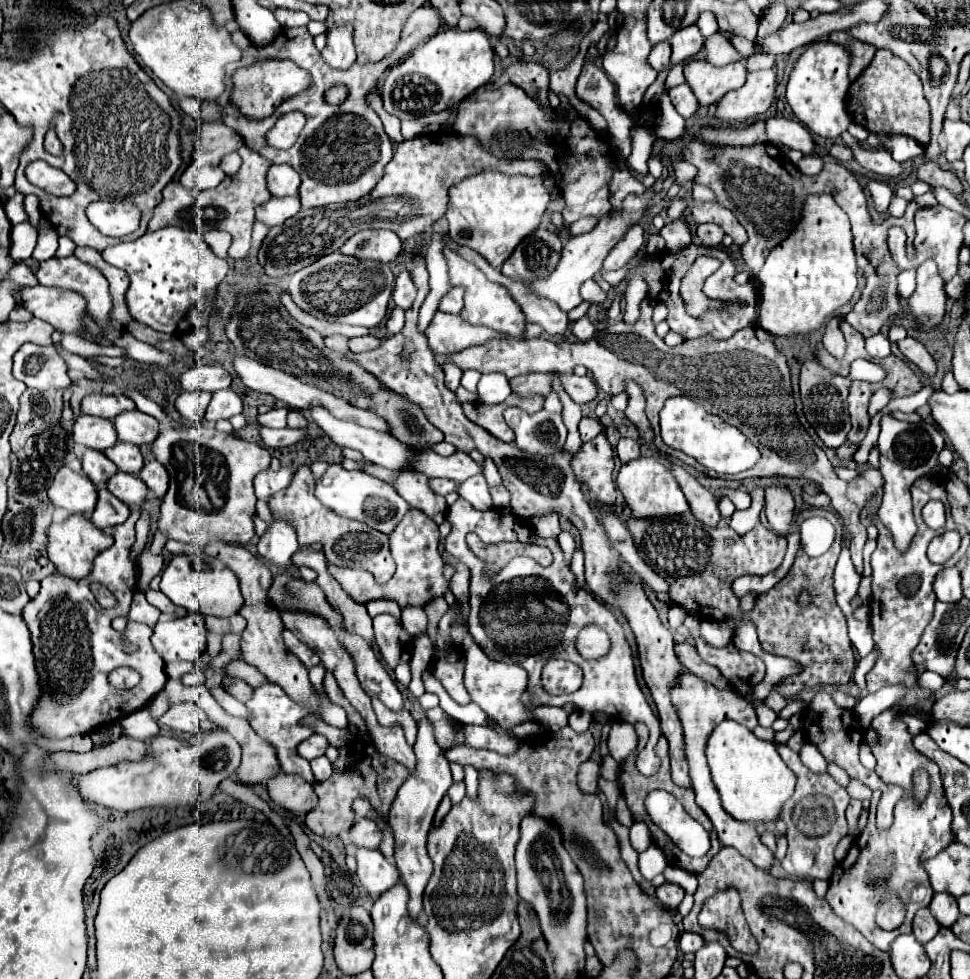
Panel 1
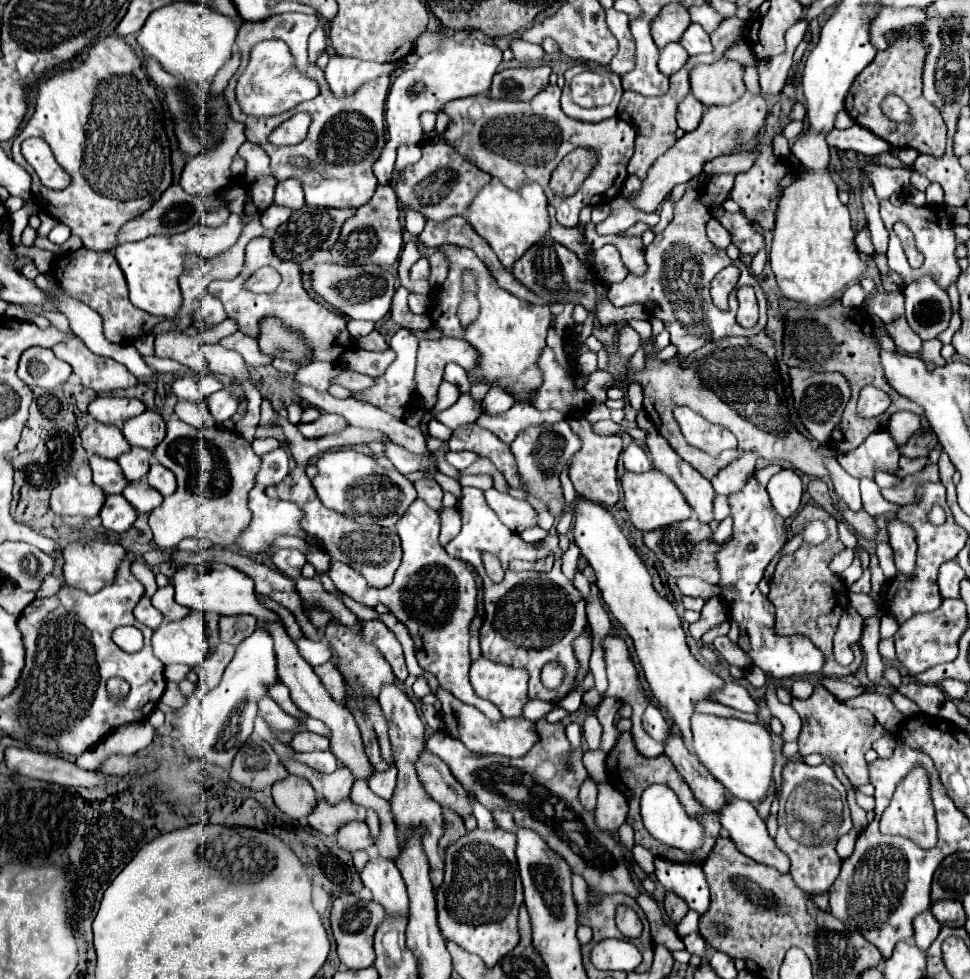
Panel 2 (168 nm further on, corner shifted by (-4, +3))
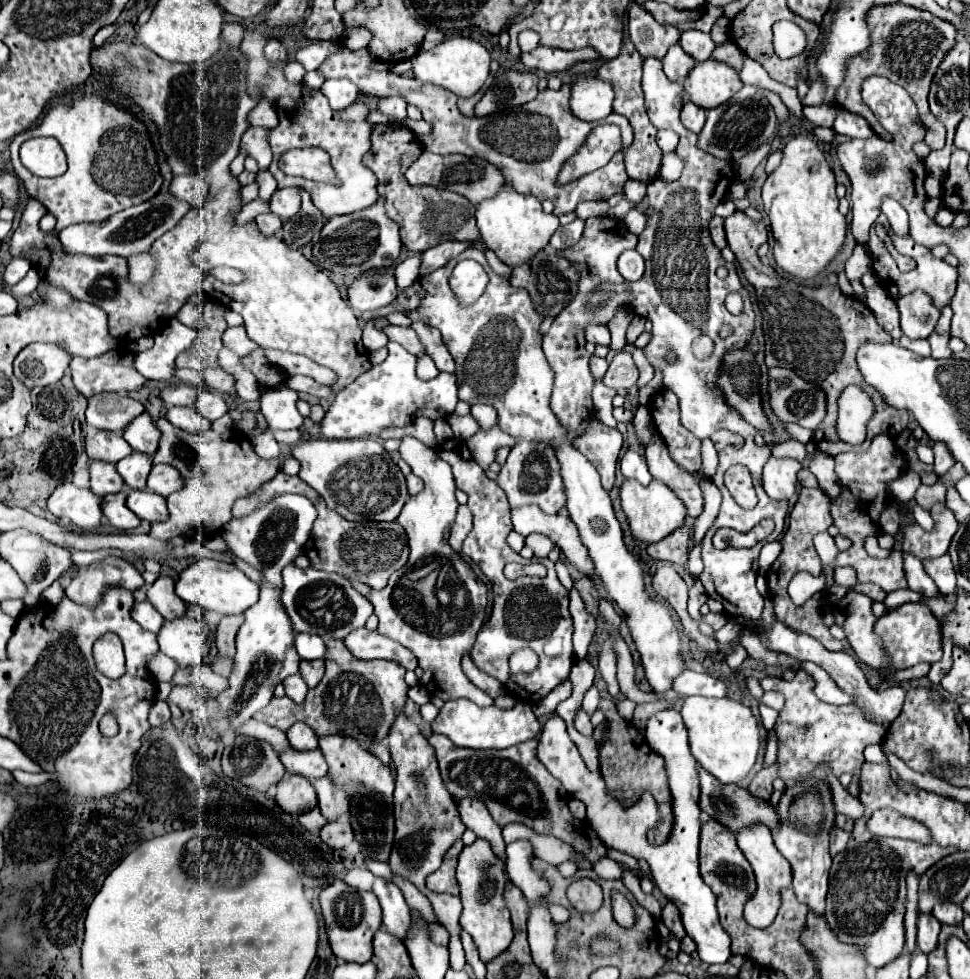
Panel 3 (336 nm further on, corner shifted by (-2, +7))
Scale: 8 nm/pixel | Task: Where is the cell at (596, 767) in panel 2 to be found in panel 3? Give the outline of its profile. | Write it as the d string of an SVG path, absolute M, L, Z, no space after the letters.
M579 708L577 710L577 714L575 714L575 718L573 718L573 726L581 732L581 734L591 734L591 722L589 722L589 714L583 710L583 708Z

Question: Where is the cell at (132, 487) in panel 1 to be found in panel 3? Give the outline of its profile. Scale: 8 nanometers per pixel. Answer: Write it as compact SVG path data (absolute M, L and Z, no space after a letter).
M139 490L139 492L129 492L127 496L127 506L129 510L133 510L141 520L147 522L165 522L169 518L169 510L165 504L165 498L161 498L159 494L147 492L147 490Z

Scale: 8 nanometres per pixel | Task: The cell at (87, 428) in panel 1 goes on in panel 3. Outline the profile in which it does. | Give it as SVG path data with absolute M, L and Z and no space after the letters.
M91 430L87 434L85 448L87 448L89 460L101 460L101 462L111 462L111 464L117 464L121 458L133 452L121 434L99 432L99 430Z

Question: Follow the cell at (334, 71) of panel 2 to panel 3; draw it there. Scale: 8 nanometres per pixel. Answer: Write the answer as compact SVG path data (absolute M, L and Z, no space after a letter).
M327 80L321 86L321 92L327 96L327 100L335 112L345 110L347 106L351 106L357 100L355 84L351 84L349 80Z

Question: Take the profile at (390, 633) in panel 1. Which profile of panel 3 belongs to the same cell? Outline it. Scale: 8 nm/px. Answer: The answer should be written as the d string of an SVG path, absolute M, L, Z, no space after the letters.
M359 628L359 632L351 632L345 638L345 646L359 660L389 658L389 660L397 660L407 670L417 668L417 658L413 652L403 648L401 644L395 644L393 640L387 640L387 636L381 636L379 632L369 632L367 628Z

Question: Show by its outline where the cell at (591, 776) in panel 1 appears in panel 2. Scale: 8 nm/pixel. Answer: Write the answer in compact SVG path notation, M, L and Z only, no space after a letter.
M587 778L587 780L581 784L579 800L581 800L581 804L583 804L585 808L589 808L589 810L595 808L595 802L597 802L597 784L595 784L593 780Z

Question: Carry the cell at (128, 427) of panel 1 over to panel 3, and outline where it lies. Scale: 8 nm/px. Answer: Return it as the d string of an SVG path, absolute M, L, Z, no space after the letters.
M143 412L143 416L137 416L127 428L123 438L129 442L129 446L135 452L153 456L157 452L157 442L159 442L159 430L155 422L149 418L149 414Z

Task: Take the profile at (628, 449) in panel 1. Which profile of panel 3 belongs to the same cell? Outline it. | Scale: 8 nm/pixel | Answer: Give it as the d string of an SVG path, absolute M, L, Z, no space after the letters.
M627 450L625 456L621 458L621 474L625 478L639 480L641 484L649 484L651 482L651 474L647 470L645 456L639 454L639 452L635 452L635 450Z

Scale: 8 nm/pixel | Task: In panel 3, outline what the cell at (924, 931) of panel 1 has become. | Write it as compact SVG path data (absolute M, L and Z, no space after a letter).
M931 914L919 916L919 920L917 920L917 948L923 954L929 954L937 948L939 930L941 930L941 924L939 924L939 920L935 920L935 916L931 916Z

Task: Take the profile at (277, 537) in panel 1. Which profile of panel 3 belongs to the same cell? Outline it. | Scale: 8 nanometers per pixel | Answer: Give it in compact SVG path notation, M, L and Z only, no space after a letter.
M289 564L283 570L283 606L291 616L295 632L317 634L321 638L343 640L349 632L363 628L367 618L373 614L373 604L361 596L349 580L337 572L325 572L325 576L315 568L297 568Z

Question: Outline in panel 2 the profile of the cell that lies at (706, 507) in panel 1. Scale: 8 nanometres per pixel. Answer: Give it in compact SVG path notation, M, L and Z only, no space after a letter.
M643 410L637 414L637 424L639 424L641 430L647 432L647 440L645 440L645 442L647 442L647 448L649 448L649 452L651 452L651 456L653 456L653 466L655 466L655 470L665 472L665 474L675 482L675 486L683 492L683 496L689 500L689 504L691 504L695 516L697 516L701 522L709 524L709 522L713 520L713 500L715 500L715 490L713 490L711 482L705 480L689 462L685 462L685 460L669 446L669 442L657 432L657 428L653 426L653 422L647 418L647 414L645 414Z

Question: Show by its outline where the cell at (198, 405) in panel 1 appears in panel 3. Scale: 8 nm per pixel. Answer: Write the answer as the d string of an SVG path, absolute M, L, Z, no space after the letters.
M169 408L165 418L179 430L191 432L191 434L199 434L199 432L207 432L211 428L211 422L205 420L203 416L199 416L193 408Z

